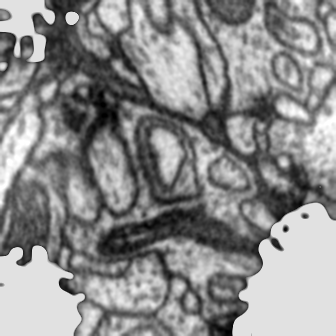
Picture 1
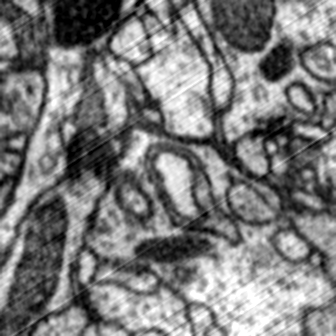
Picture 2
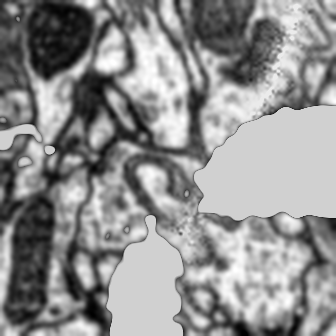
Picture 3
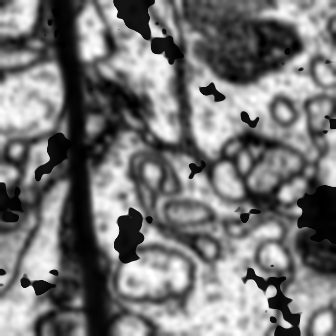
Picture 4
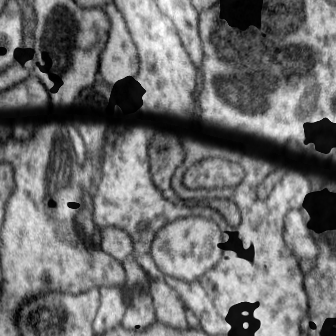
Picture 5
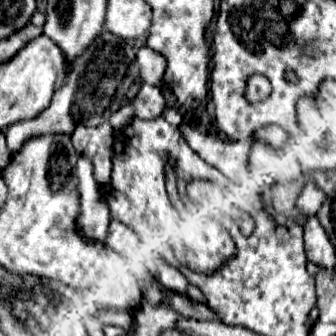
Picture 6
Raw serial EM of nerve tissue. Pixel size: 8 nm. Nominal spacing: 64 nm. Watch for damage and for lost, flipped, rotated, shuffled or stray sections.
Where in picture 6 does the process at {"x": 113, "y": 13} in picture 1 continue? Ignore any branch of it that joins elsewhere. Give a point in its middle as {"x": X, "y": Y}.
{"x": 128, "y": 17}

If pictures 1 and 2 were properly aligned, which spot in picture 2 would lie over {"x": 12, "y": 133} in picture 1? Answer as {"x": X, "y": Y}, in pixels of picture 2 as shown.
{"x": 31, "y": 170}

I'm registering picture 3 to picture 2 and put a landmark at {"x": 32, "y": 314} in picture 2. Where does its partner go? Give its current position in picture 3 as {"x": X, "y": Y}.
{"x": 24, "y": 328}

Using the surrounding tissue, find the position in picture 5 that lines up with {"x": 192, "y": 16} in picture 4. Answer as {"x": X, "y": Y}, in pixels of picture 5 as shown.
{"x": 217, "y": 55}

